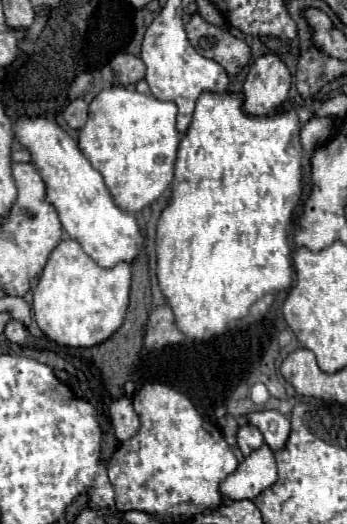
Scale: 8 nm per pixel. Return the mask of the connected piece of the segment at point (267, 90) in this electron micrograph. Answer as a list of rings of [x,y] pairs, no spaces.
[[[265,53],[249,69],[243,83],[245,105],[251,115],[267,115],[283,105],[291,87],[291,71],[277,53]]]

